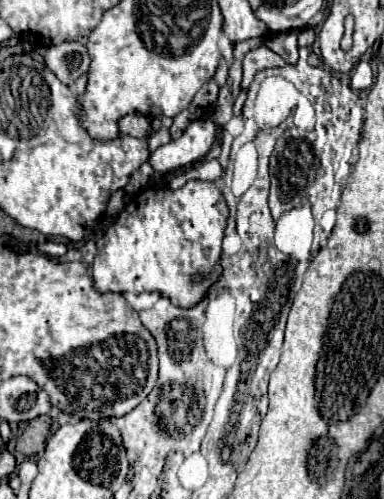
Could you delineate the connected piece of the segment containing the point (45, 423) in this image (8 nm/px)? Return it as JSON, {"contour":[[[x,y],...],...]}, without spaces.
{"contour":[[[37,416],[29,422],[19,424],[19,434],[17,434],[17,450],[25,456],[37,454],[45,448],[45,438],[51,428],[51,418],[49,416]]]}

